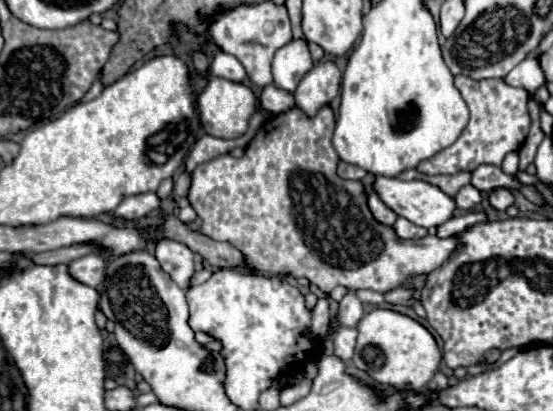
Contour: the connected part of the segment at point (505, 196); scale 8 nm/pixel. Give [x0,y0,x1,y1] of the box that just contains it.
[489,188,513,212]

